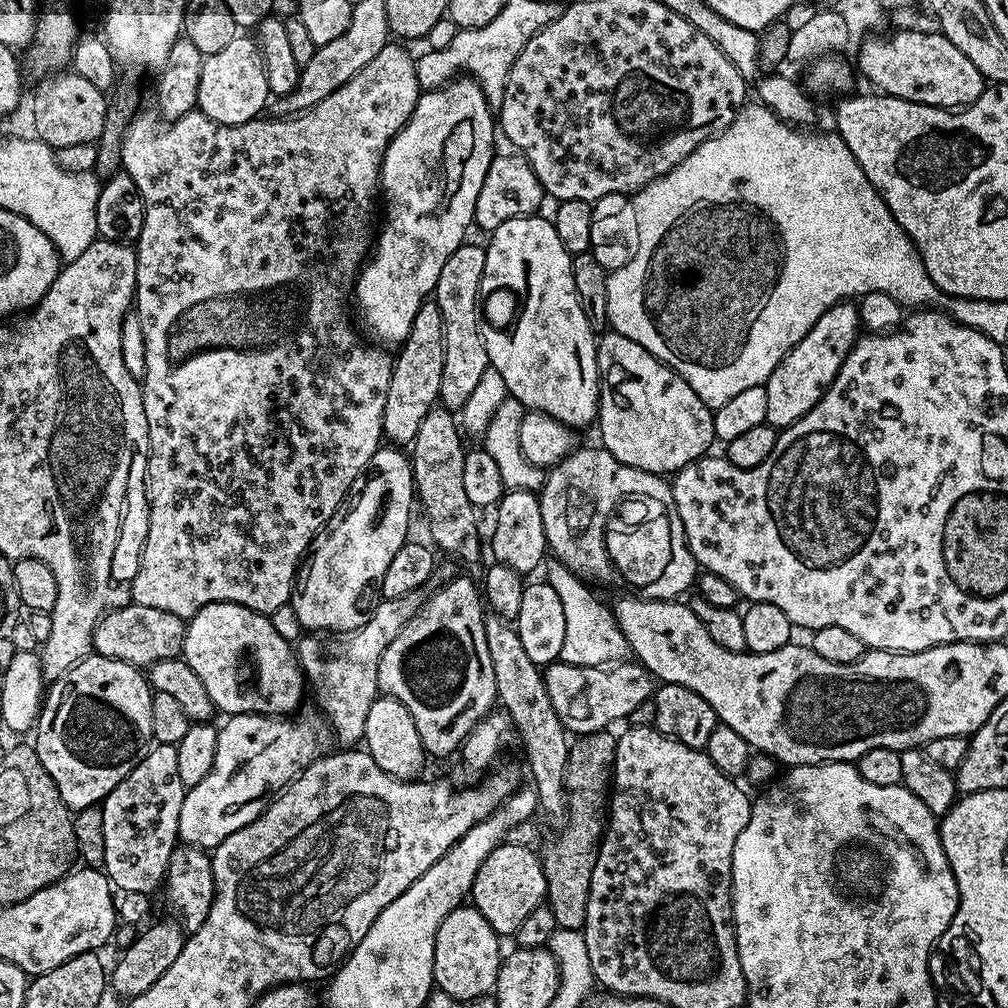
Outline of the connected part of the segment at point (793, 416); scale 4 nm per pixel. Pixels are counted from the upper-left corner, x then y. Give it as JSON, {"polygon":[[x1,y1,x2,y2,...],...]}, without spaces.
{"polygon":[[841,302,830,306,814,326,810,334,798,342,778,362,774,374,770,374,766,390,766,421,777,430,783,430,798,422,824,396,825,390,834,382,846,354,861,335,860,310,855,303]]}

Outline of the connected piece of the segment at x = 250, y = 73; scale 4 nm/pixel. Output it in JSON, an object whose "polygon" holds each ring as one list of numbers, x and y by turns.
{"polygon":[[237,35,226,50,204,57,202,82,198,82,197,109,219,124,245,124,261,115,264,103,270,100,268,79,260,46,251,35]]}

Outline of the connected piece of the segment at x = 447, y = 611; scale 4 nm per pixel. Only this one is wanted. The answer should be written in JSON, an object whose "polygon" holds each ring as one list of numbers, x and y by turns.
{"polygon":[[456,574,439,586,441,588,433,596,425,599,418,614,406,622,402,634,398,634,398,638,386,646,378,666,378,689,410,710,410,718,414,718,414,726,418,726,425,753,448,756,463,745,473,726,493,711,497,698,494,666,490,666,490,650,486,646,486,608,477,581,475,584,470,577]]}

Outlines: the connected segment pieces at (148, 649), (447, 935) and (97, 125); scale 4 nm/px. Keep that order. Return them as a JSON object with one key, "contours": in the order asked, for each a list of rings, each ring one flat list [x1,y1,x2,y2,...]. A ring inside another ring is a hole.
{"contours":[[[131,603,124,608,116,608,112,612,105,613,92,633,93,651,99,656,114,657,139,668,148,668,159,660,177,659,183,653,185,627,185,621,178,615]],[[461,906,455,908,438,926,438,934,434,942,434,974,435,987,439,991,450,994,458,1000,477,1000,487,996,496,987,498,970,502,959,500,952,501,937,482,918,477,908]],[[68,70,60,75,64,74,65,76,60,76,49,84,40,85,36,90,36,97,32,100,35,135,53,150,66,146,96,144,106,126,109,97,98,90,98,86,86,82,86,78,82,78,75,70]]]}

